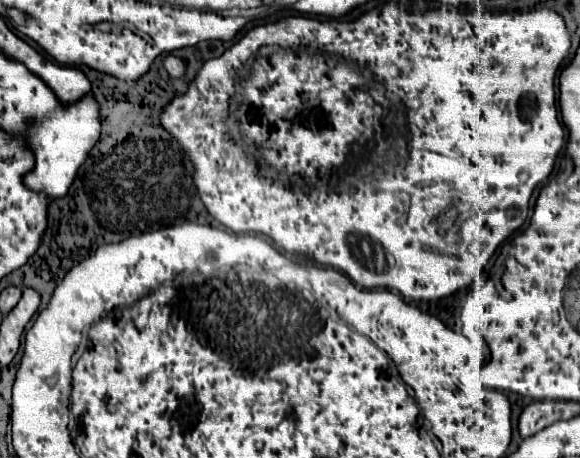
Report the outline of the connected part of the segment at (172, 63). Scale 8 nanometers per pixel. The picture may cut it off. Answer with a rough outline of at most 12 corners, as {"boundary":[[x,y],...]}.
{"boundary":[[165,56],[167,72],[173,78],[185,74],[185,64],[177,56]]}

